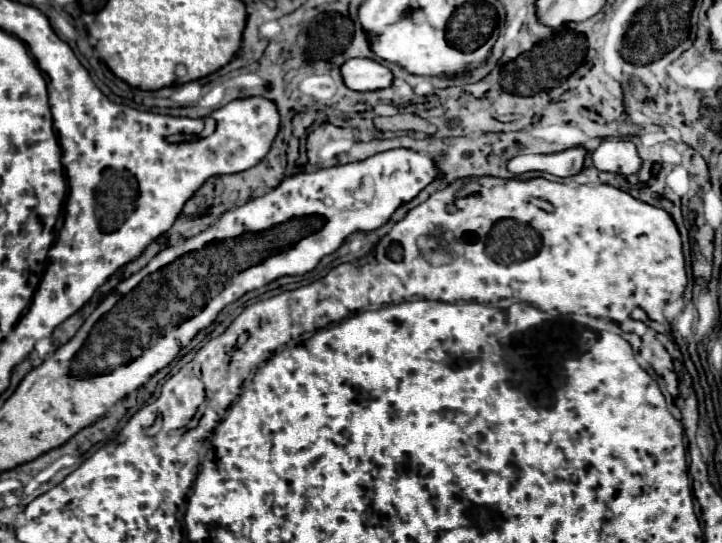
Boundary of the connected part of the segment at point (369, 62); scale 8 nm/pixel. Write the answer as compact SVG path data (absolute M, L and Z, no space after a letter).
M349 59L341 67L343 81L353 91L377 91L393 85L393 71L375 59Z

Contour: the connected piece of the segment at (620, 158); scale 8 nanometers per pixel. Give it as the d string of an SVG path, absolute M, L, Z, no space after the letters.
M629 139L603 141L593 151L593 163L599 171L609 171L617 175L633 175L643 165L635 145Z

